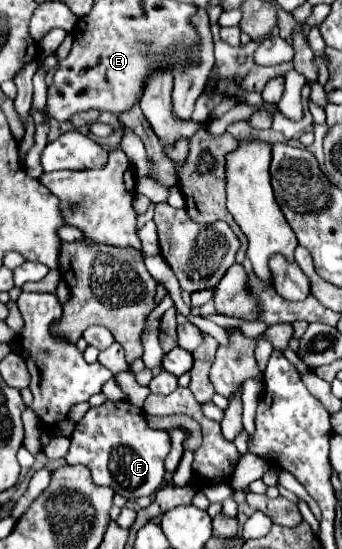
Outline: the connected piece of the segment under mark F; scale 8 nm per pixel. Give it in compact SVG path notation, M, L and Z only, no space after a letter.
M106 402L100 408L90 408L72 432L72 444L66 454L68 464L84 464L92 472L92 480L100 486L110 486L124 498L152 496L164 480L164 458L170 452L170 436L166 430L152 430L146 426L144 414L130 402Z

